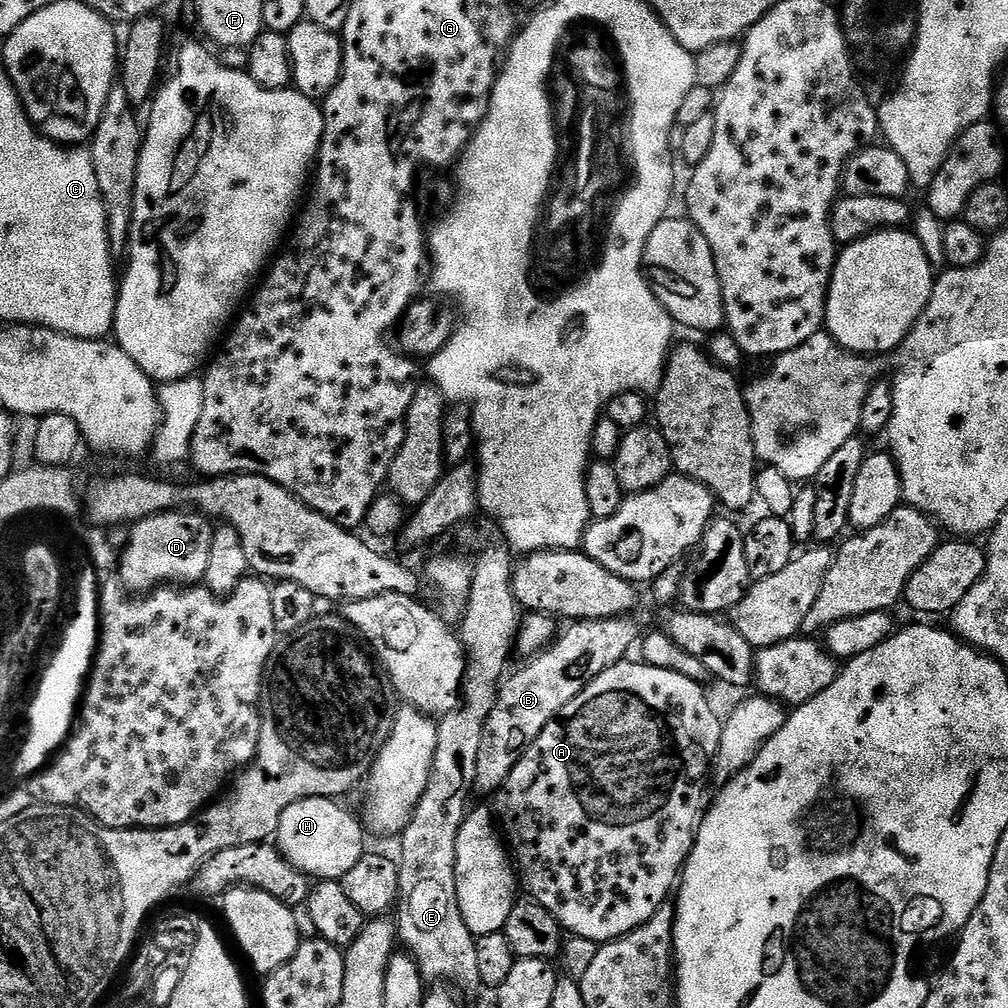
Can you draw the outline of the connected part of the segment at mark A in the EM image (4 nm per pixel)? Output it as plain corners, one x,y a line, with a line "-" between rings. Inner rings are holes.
621,662
610,666
570,706
566,706
555,720
552,720
538,734
534,746
522,754
522,762
510,770
510,778
502,785
499,792
495,793
494,816
506,837
507,847
514,857
515,867
518,869
518,880
531,899
536,900
550,914
556,916
557,922
565,933
581,936
584,940
593,940
593,945
599,946
609,940
617,940
634,930
638,930
664,904
669,903
674,889
684,871
684,863
696,841
696,829
699,828
702,813
706,808
704,800
704,779
709,779
714,768
716,751
720,745
721,717
716,717
708,696
704,693
705,685
698,680
691,680
674,670
662,670
643,662
628,664

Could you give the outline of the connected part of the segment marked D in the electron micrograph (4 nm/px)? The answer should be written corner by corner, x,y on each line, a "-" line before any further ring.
195,510
163,512
131,525
128,544
119,553
119,581
132,594
147,594
161,586
196,586
210,566
214,524

